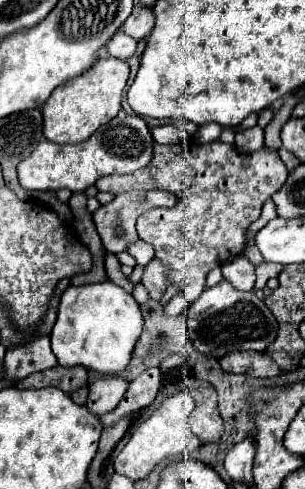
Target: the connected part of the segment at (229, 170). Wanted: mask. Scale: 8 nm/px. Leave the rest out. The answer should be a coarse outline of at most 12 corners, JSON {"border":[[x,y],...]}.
{"border":[[154,144],[102,176],[110,194],[166,190],[138,218],[188,306],[244,250],[286,182],[276,150]]}

